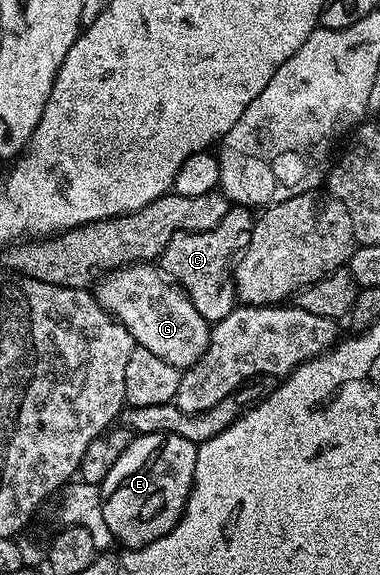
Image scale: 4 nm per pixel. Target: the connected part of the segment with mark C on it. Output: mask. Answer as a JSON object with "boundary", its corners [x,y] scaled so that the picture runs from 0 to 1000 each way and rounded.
{"boundary":[[[624,355],[608,357],[600,376],[568,390],[568,397],[547,397],[547,403],[474,403],[442,417],[442,431],[432,431],[421,450],[421,468],[439,485],[455,487],[505,522],[505,536],[537,550],[537,557],[555,563],[589,557],[600,543],[611,543],[621,530],[621,513],[616,508],[616,471],[611,457],[645,435],[653,423],[663,417],[668,402],[671,374],[650,360]]]}

